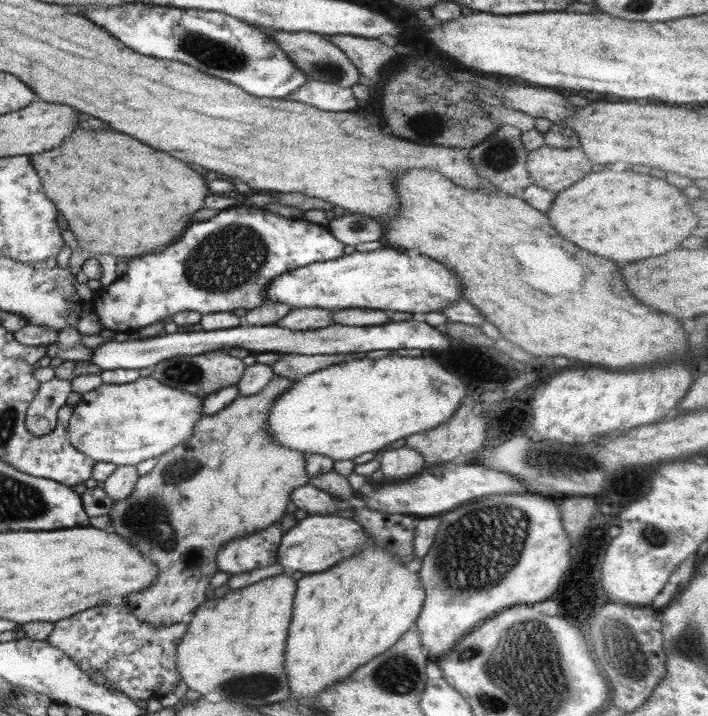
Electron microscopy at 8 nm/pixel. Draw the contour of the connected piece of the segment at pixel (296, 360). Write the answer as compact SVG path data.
M284 354L280 359L272 364L275 375L288 379L300 379L316 370L328 368L340 362L348 362L352 358L362 359L360 355L346 354L316 354L316 356L306 356L304 354Z

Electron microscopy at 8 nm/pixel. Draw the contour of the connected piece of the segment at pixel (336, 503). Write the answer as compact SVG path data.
M310 483L296 488L291 494L291 501L298 509L306 511L309 515L331 515L339 510L354 509L358 504L348 500L337 500L335 496Z

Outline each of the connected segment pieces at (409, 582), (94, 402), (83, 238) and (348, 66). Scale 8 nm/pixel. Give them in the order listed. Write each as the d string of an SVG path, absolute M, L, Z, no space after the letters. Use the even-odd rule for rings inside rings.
M374 544L328 572L304 575L297 581L286 640L288 700L318 696L324 688L372 660L372 656L384 654L414 626L424 599L416 566L402 566L396 556L376 550Z
M140 377L130 384L101 384L81 394L66 432L72 447L95 462L136 467L188 441L194 424L204 415L199 396L162 384L154 377Z
M76 128L72 136L68 136L68 140L64 140L62 146L50 150L50 152L44 152L44 154L36 154L36 156L29 156L30 162L34 164L34 168L38 170L40 174L40 180L46 188L46 196L56 204L56 208L60 210L60 214L64 214L64 220L68 220L68 228L74 232L74 236L78 238L78 248L72 251L67 265L68 270L72 274L76 274L81 270L84 261L89 257L93 257L94 254L112 254L119 260L128 260L130 258L136 258L136 256L144 256L144 254L154 253L160 251L170 243L177 242L184 234L186 226L190 224L192 220L192 214L198 212L200 208L204 207L204 200L210 193L207 187L207 182L204 182L204 178L192 170L188 164L160 152L160 150L154 150L154 148L148 148L146 144L126 136L126 134L118 134L118 132L110 132L110 130L82 130L82 128Z
M260 28L263 32L278 43L280 50L288 55L288 59L292 59L292 64L296 65L302 72L308 75L312 80L321 80L338 84L341 87L351 88L360 80L360 71L346 56L346 53L328 40L326 36L313 34L312 32L279 32L270 31L269 29Z

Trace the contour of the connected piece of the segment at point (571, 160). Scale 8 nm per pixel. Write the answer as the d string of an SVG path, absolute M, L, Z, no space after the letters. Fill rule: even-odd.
M544 145L528 151L526 168L534 185L562 192L592 172L594 163L580 146L572 149Z

